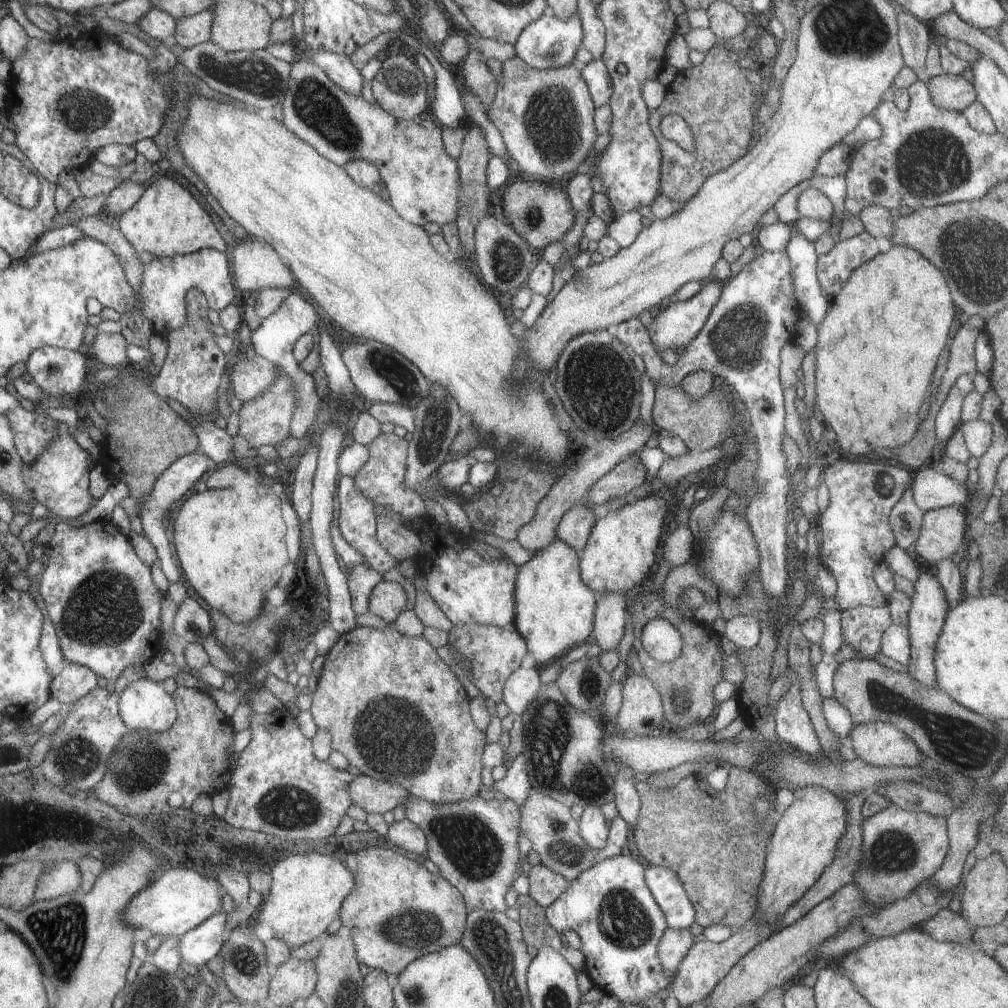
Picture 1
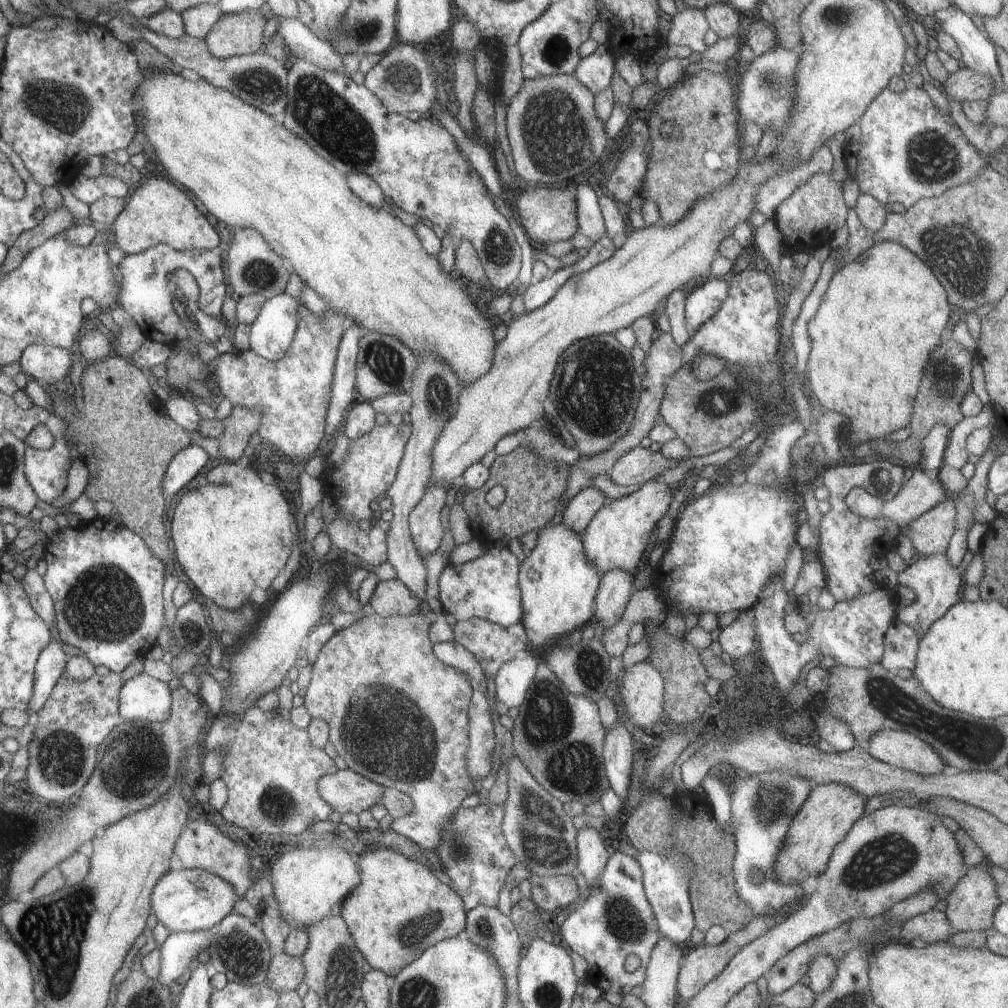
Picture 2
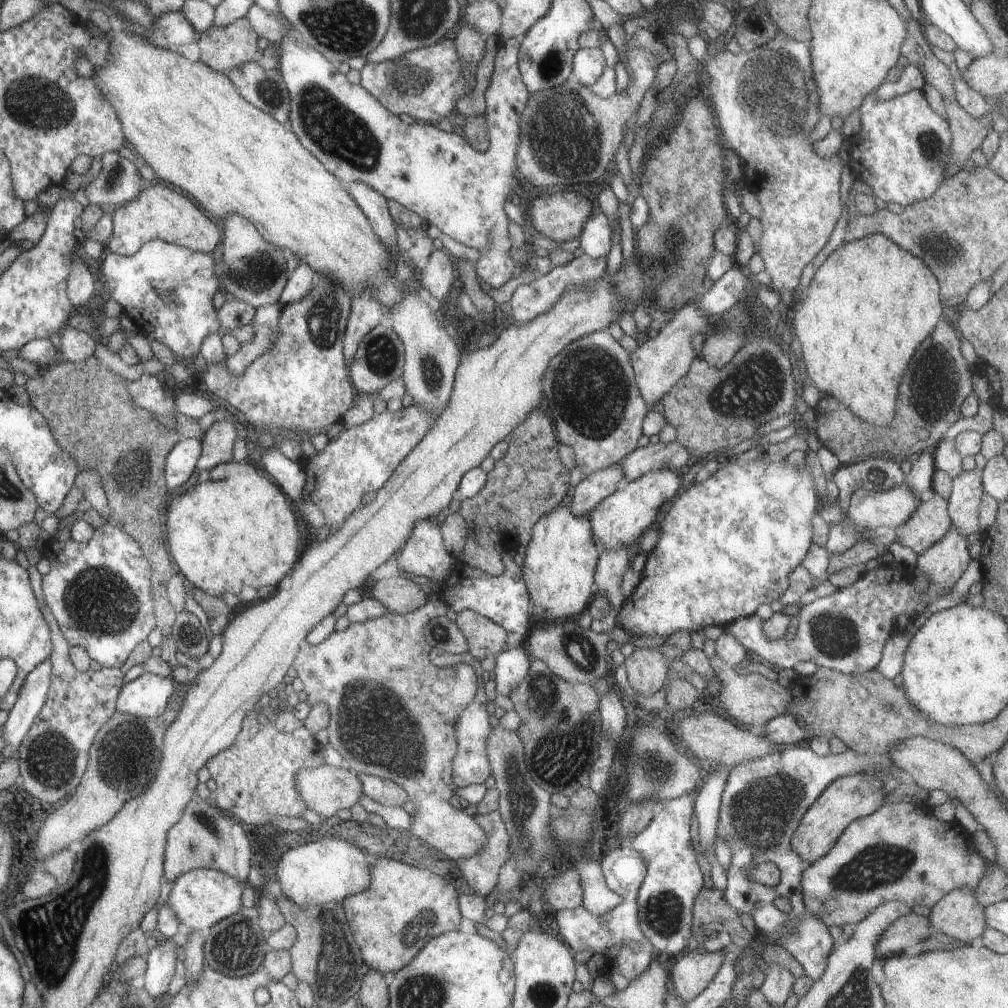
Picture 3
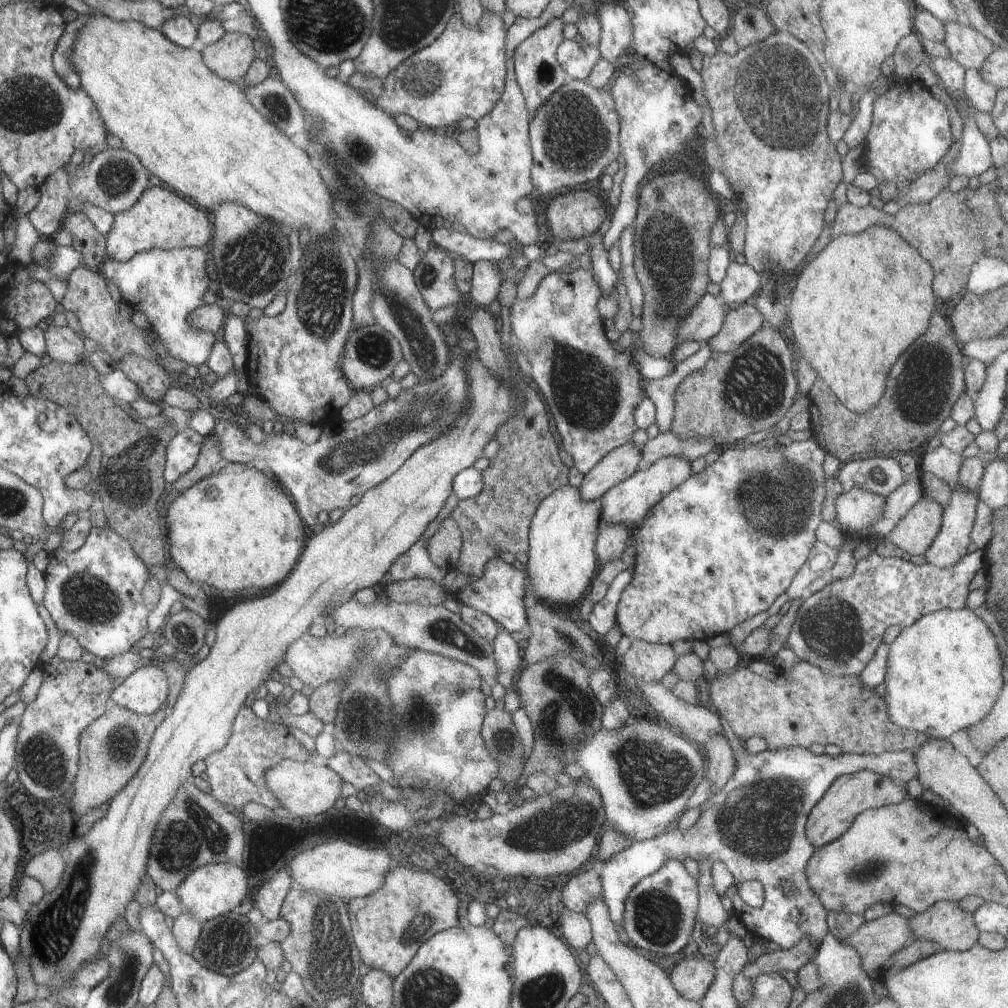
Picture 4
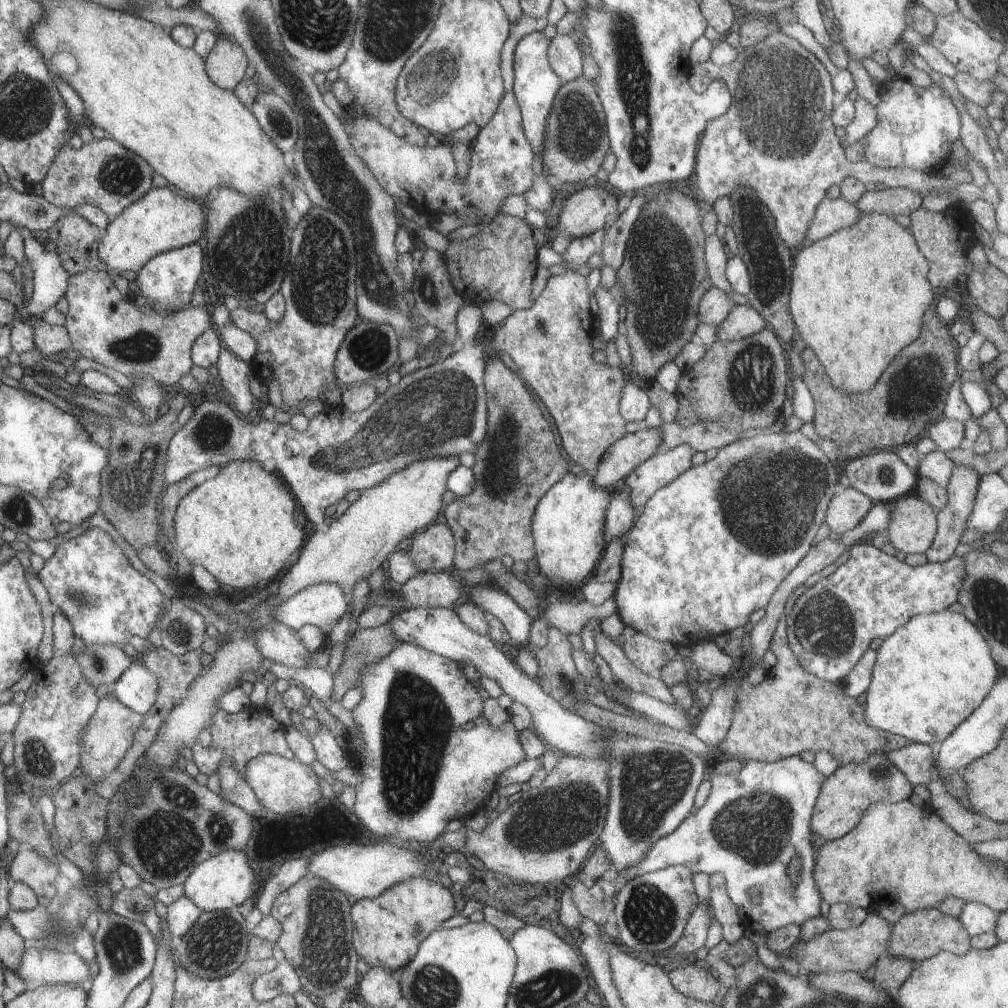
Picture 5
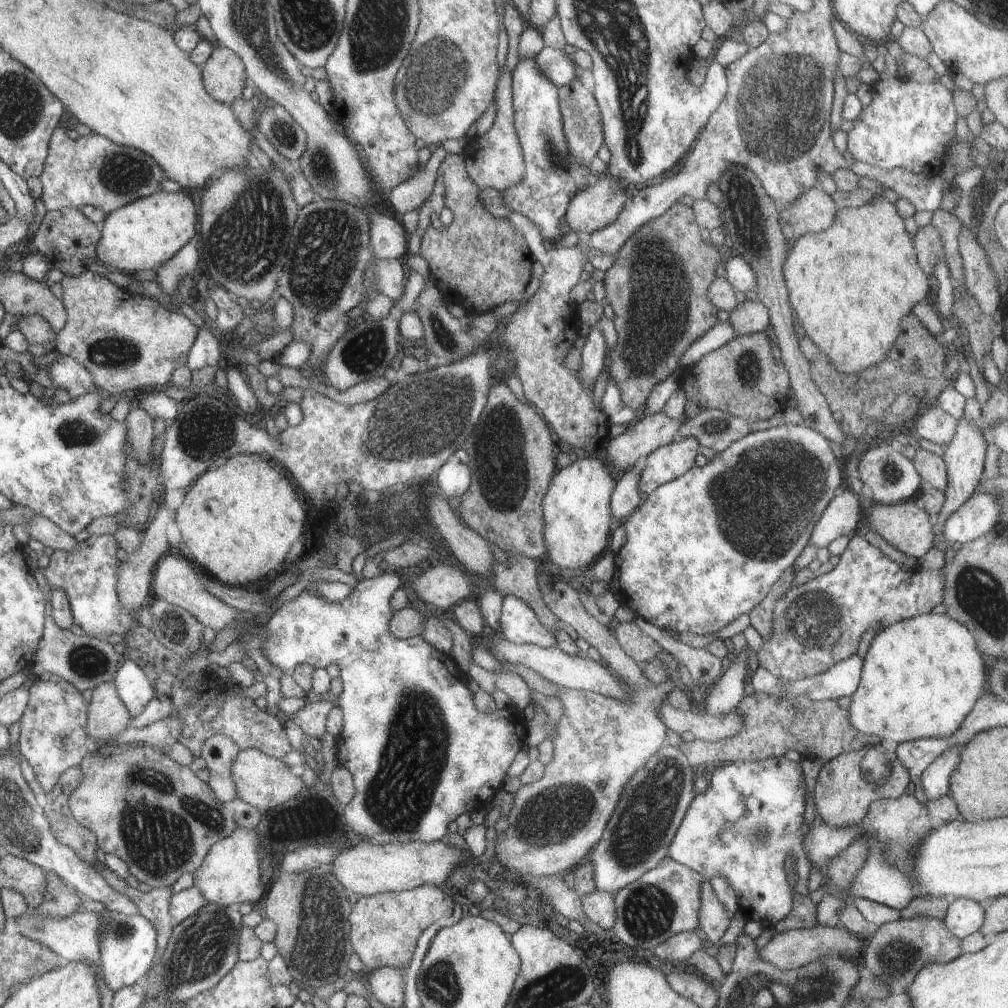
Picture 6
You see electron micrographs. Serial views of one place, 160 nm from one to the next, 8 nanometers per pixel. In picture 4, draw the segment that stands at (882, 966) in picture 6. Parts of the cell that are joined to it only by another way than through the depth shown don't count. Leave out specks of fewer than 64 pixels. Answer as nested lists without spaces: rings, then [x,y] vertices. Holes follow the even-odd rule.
[[[936,902],[926,911],[912,916],[908,926],[915,940],[932,940],[942,951],[969,950],[978,944],[981,934],[972,913],[962,910],[956,902]]]

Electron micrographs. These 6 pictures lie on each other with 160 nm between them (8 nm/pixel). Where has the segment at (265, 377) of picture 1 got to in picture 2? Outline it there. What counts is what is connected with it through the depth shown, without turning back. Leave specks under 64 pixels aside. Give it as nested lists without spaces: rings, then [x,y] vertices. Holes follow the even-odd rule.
[[[298,306],[298,326],[292,345],[285,356],[278,361],[270,361],[262,356],[254,354],[252,350],[242,352],[241,356],[233,354],[220,354],[214,360],[212,381],[216,382],[216,388],[220,394],[227,398],[233,406],[242,406],[250,410],[260,410],[260,426],[258,432],[263,440],[272,444],[275,450],[282,451],[292,459],[292,494],[297,497],[298,476],[305,471],[305,463],[319,454],[320,442],[326,434],[326,414],[332,400],[332,382],[334,382],[334,366],[336,366],[339,344],[344,332],[351,326],[352,320],[346,318],[342,312],[336,312],[334,308],[326,308],[324,316],[320,318],[311,312],[306,306]]]

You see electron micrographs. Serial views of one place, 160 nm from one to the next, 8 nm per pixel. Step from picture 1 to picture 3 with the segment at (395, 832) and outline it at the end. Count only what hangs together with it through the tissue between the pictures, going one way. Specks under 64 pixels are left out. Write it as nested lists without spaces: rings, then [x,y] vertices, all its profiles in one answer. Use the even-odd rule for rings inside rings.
[[[434,592],[428,599],[427,604],[422,605],[419,609],[414,609],[410,613],[397,615],[394,613],[386,613],[382,616],[370,619],[361,623],[350,623],[350,625],[342,631],[334,631],[327,635],[324,642],[318,644],[305,644],[305,649],[299,658],[296,666],[297,674],[300,680],[305,683],[305,691],[308,694],[307,703],[311,706],[326,705],[330,720],[328,724],[328,739],[329,743],[336,749],[344,759],[344,766],[353,774],[368,774],[369,776],[376,776],[382,780],[390,780],[396,782],[398,786],[402,786],[407,796],[411,799],[412,804],[416,806],[416,812],[411,815],[412,824],[410,824],[410,834],[412,838],[417,841],[424,840],[426,844],[430,844],[435,851],[440,851],[442,854],[448,856],[452,862],[464,860],[482,852],[484,844],[488,842],[484,828],[476,822],[474,816],[468,816],[464,810],[456,810],[450,803],[450,799],[455,796],[454,790],[457,786],[453,780],[452,758],[456,756],[456,720],[462,716],[462,712],[466,710],[469,704],[474,700],[478,693],[478,672],[473,666],[468,663],[460,663],[452,665],[451,667],[437,667],[431,661],[430,654],[433,649],[427,642],[425,637],[425,629],[433,618],[446,617],[448,604]]]

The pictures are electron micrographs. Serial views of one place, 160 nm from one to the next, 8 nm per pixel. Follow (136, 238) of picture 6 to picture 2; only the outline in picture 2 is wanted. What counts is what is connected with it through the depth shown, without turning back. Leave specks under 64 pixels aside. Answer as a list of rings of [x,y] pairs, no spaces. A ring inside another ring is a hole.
[[[151,177],[127,198],[124,209],[111,225],[117,248],[128,255],[144,252],[156,244],[168,244],[175,250],[208,250],[220,244],[216,230],[196,210],[194,202],[170,180]]]

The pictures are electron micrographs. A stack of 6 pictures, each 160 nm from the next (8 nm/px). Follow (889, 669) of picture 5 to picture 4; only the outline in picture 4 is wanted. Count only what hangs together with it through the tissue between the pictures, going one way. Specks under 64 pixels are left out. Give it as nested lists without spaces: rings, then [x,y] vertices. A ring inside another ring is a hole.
[[[966,608],[963,610],[944,609],[926,614],[922,616],[922,618],[918,618],[912,626],[905,627],[895,638],[894,642],[888,646],[888,656],[886,656],[886,678],[884,678],[886,684],[884,700],[886,700],[888,718],[890,718],[890,722],[894,722],[896,726],[900,726],[900,728],[904,728],[904,730],[925,734],[928,740],[938,739],[949,741],[952,734],[960,730],[966,730],[974,724],[978,724],[978,722],[992,710],[992,706],[994,706],[994,702],[998,699],[1002,691],[1002,686],[1004,686],[1004,682],[1006,681],[1002,676],[1002,666],[1004,666],[1004,660],[1002,660],[1002,654],[998,651],[996,633],[990,630],[986,622],[978,617],[973,610]]]

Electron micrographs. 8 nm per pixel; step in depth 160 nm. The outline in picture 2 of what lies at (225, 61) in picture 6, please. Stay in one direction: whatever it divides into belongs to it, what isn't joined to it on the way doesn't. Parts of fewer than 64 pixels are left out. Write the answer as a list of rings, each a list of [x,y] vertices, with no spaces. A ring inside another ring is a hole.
[[[260,9],[223,14],[203,41],[208,52],[218,60],[250,55],[262,50],[265,25],[266,20]]]

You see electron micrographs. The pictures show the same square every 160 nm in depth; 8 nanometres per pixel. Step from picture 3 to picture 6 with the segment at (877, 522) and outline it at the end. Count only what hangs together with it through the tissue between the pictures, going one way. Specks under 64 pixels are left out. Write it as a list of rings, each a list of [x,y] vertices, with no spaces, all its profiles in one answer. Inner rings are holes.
[[[841,488],[824,509],[820,520],[814,527],[809,544],[822,549],[840,536],[852,536],[862,520],[860,505],[865,503],[865,498],[860,497],[854,491],[850,492]]]

